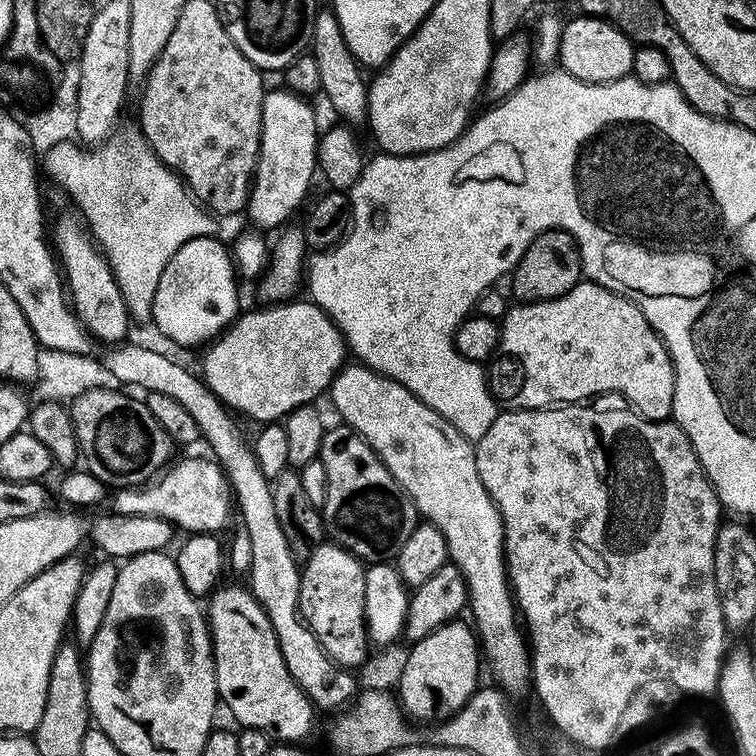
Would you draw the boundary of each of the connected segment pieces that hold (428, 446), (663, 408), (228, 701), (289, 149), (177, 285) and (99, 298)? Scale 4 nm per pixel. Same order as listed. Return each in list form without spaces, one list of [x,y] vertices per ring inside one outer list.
[[[352,362],[340,369],[340,373],[332,379],[330,397],[336,407],[339,418],[361,436],[376,452],[378,458],[386,466],[386,470],[397,480],[398,486],[412,500],[416,511],[425,521],[438,530],[442,530],[442,538],[446,538],[446,546],[451,563],[462,570],[464,581],[468,587],[468,608],[472,612],[475,631],[482,645],[482,656],[486,668],[492,671],[497,685],[505,693],[529,691],[532,666],[530,649],[518,619],[518,609],[512,594],[512,585],[508,583],[508,566],[504,563],[504,523],[496,504],[490,498],[486,486],[482,486],[482,478],[478,478],[476,450],[473,441],[468,440],[461,432],[454,430],[450,422],[446,422],[430,406],[426,406],[410,390],[403,388],[398,381],[382,376],[379,372],[359,363]]]
[[[581,282],[556,300],[533,304],[513,303],[513,308],[499,321],[500,344],[486,372],[489,389],[501,405],[512,408],[550,408],[588,402],[599,392],[617,392],[646,420],[667,420],[672,414],[676,383],[674,366],[662,338],[646,322],[642,310],[627,296],[603,288],[600,284]]]
[[[243,583],[217,587],[206,600],[206,619],[216,660],[216,694],[241,729],[262,730],[273,741],[299,745],[312,732],[314,705],[286,670],[274,626]]]
[[[283,86],[269,87],[265,91],[262,102],[260,153],[256,173],[252,175],[252,189],[248,195],[246,209],[246,216],[257,224],[253,224],[257,229],[279,229],[287,225],[292,212],[299,213],[302,205],[309,199],[308,187],[312,184],[312,175],[316,176],[318,172],[318,129],[316,130],[316,112],[308,104],[311,103],[305,97]]]
[[[203,236],[186,242],[186,246],[166,262],[166,270],[162,270],[162,278],[158,278],[158,290],[154,290],[152,299],[151,323],[177,344],[207,345],[241,311],[236,280],[238,273],[227,243],[224,245],[216,236]]]
[[[75,210],[62,213],[57,218],[56,225],[53,228],[51,225],[50,240],[70,293],[70,307],[76,313],[81,326],[88,331],[89,336],[97,341],[105,340],[108,346],[123,341],[130,327],[128,303],[114,278],[108,260],[88,231],[84,217]]]

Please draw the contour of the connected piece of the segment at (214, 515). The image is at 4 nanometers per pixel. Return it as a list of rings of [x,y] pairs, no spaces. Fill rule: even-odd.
[[[207,459],[180,460],[139,488],[119,489],[112,500],[111,511],[122,516],[153,516],[169,520],[177,529],[185,528],[185,533],[188,534],[219,533],[219,528],[224,528],[228,524],[230,485],[224,469],[215,459]]]

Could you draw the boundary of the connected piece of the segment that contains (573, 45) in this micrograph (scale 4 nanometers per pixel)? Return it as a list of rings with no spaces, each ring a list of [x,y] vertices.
[[[576,14],[572,21],[567,21],[560,39],[558,64],[563,71],[569,72],[587,84],[614,82],[629,75],[632,71],[636,48],[633,41],[622,30],[618,30],[602,16]]]

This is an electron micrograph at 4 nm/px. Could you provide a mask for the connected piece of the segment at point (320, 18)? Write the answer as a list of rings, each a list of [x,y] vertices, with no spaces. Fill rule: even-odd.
[[[321,7],[316,13],[310,52],[317,63],[318,74],[321,75],[321,93],[328,98],[333,110],[342,116],[341,121],[352,128],[358,128],[360,124],[365,125],[368,118],[368,84],[362,76],[361,65],[346,46],[337,16],[329,7]]]

